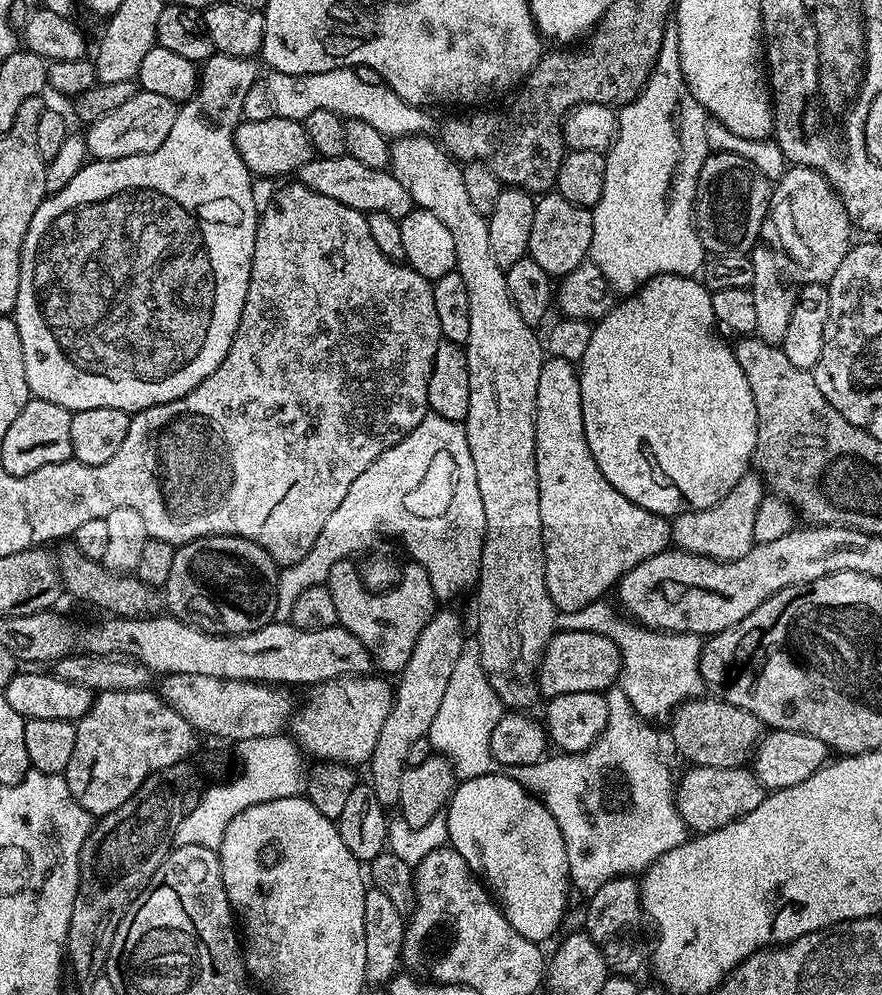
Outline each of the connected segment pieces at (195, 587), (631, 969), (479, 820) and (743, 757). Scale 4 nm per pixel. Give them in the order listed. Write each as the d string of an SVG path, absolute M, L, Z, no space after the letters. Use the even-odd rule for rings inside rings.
M200 536L189 544L177 547L174 566L170 570L170 578L163 586L162 595L168 600L176 600L175 611L204 632L213 632L219 636L237 636L250 630L258 630L276 620L276 587L279 581L280 572L276 561L253 540L241 536Z
M628 874L616 876L596 893L589 895L582 928L602 950L602 958L606 958L609 973L635 977L636 971L644 964L644 944L636 933L642 917L640 886L635 879L631 879L633 877Z
M489 774L460 780L446 809L448 818L448 844L462 858L466 858L468 869L490 889L501 912L522 934L522 938L545 942L560 928L564 920L564 908L568 904L570 883L568 877L567 846L562 830L552 817L546 804L529 795L516 781L505 774Z
M719 698L687 700L673 711L672 744L697 768L742 768L751 761L766 728L750 710L742 710Z

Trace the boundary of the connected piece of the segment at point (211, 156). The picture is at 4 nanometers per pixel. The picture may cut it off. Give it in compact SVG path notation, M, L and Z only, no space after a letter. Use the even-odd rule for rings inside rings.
M214 54L208 60L203 61L202 67L199 69L199 87L188 100L183 101L182 107L177 111L174 118L174 126L170 129L170 134L166 134L166 142L162 142L162 146L158 146L158 150L147 152L146 154L138 154L130 158L114 158L113 160L93 159L91 162L85 163L84 167L78 170L78 174L74 174L74 178L70 178L70 182L66 182L66 186L62 186L60 192L51 193L40 203L38 210L34 210L34 218L30 218L30 226L26 230L26 242L22 242L22 260L20 261L20 277L18 278L18 302L16 303L14 319L18 326L18 338L22 338L22 346L24 347L22 358L26 362L28 391L35 399L54 402L58 406L68 409L71 413L81 412L82 410L94 410L95 408L113 408L114 410L135 414L146 410L150 406L158 406L159 404L182 398L190 390L194 390L194 386L201 384L207 376L214 374L214 370L218 370L218 366L222 366L222 358L226 358L226 354L234 342L234 334L238 330L238 322L242 318L242 310L246 302L246 290L250 286L252 259L254 258L254 238L256 237L256 222L258 219L258 213L254 206L254 194L252 193L254 177L238 154L236 143L234 142L234 134L244 115L242 102L246 99L246 90L250 90L250 86L254 86L258 82L256 62L252 58L221 56L219 54ZM212 116L220 116L220 124L218 121L212 120Z

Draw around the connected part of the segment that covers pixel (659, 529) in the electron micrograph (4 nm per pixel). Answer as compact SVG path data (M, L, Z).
M548 356L542 370L538 374L538 394L536 395L536 469L538 470L538 506L544 525L544 569L546 570L546 586L554 606L560 612L582 610L586 606L597 603L608 591L615 589L620 580L634 566L646 562L646 558L654 558L654 554L669 551L672 544L672 526L667 516L659 516L618 494L606 478L602 478L602 470L598 470L598 462L594 462L594 454L590 454L590 446L586 446L586 430L582 426L582 394L580 393L580 373L577 365L571 360L563 360L557 356Z

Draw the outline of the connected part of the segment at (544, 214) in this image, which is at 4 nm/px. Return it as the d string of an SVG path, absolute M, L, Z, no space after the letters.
M544 194L536 200L534 222L530 229L528 255L546 274L559 278L570 274L579 264L589 259L588 251L594 238L594 222L589 209L566 202L559 194Z

